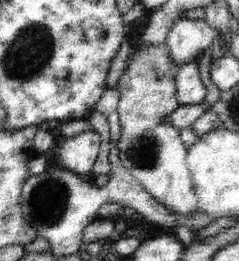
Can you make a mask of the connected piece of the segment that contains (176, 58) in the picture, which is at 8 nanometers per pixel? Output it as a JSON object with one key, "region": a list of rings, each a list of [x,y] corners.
{"region":[[[179,17],[169,27],[165,42],[174,70],[203,54],[216,36],[216,30],[205,19]]]}

